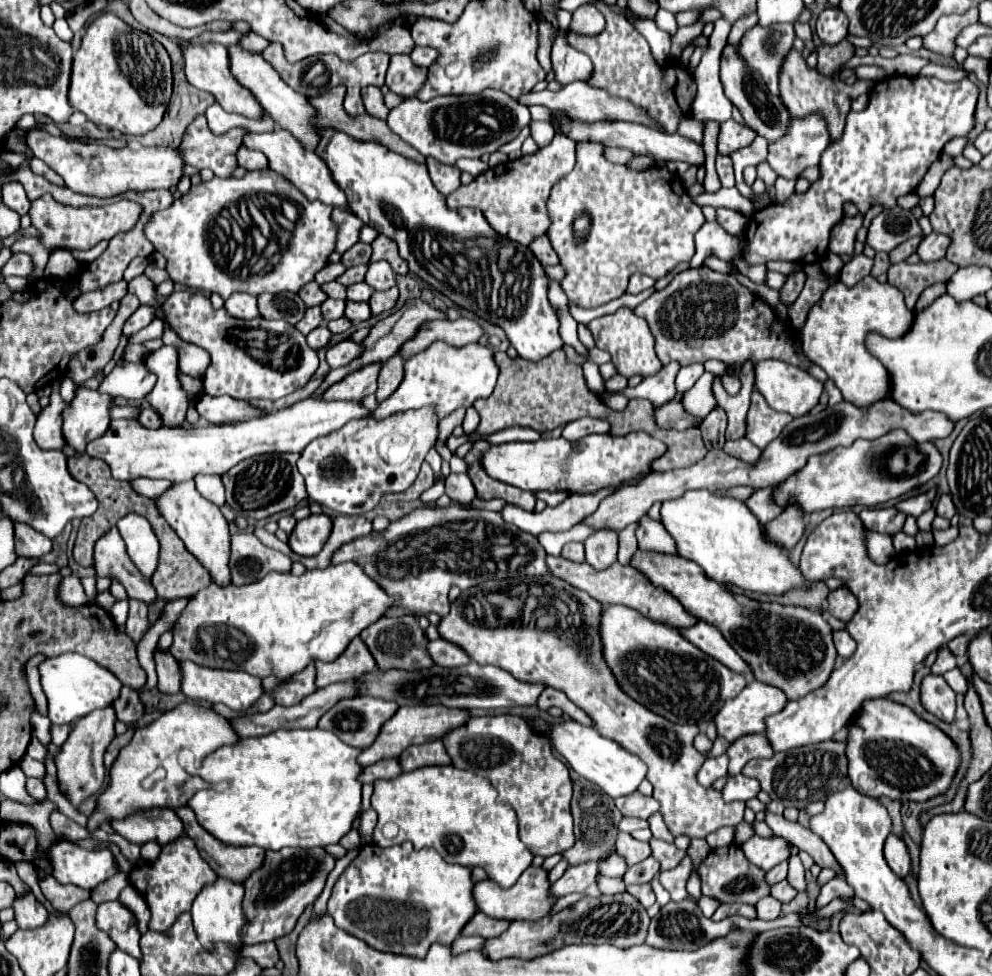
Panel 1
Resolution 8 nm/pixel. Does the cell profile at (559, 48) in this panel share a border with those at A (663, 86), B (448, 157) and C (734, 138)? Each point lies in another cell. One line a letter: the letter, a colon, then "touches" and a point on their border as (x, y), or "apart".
A: touches (580, 52)
B: apart
C: apart

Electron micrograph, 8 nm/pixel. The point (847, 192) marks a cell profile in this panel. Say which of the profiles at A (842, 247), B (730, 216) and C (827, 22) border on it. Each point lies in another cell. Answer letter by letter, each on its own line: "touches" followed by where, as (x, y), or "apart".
A: touches (830, 233)
B: touches (745, 226)
C: apart

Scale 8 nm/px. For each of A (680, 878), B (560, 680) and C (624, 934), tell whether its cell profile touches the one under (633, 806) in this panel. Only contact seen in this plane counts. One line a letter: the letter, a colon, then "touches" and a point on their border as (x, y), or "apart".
A: apart
B: touches (657, 801)
C: apart

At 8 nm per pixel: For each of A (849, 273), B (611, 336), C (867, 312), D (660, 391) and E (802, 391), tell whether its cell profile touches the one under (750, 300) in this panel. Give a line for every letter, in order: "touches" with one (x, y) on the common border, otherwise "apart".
A: apart
B: touches (652, 336)
C: touches (804, 353)
D: touches (673, 362)
E: touches (782, 360)

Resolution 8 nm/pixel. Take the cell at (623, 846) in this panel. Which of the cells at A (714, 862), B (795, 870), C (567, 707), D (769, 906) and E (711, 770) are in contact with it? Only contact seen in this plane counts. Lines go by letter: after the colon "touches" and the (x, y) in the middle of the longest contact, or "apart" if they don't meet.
A: apart
B: apart
C: apart
D: apart
E: apart

